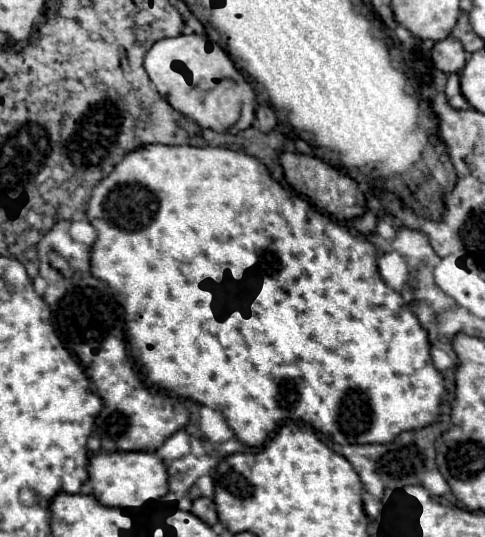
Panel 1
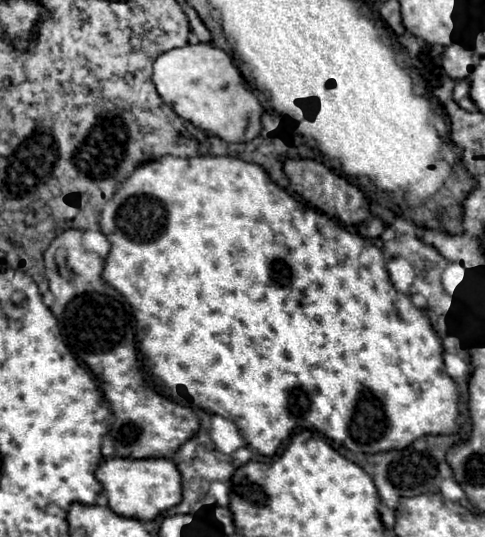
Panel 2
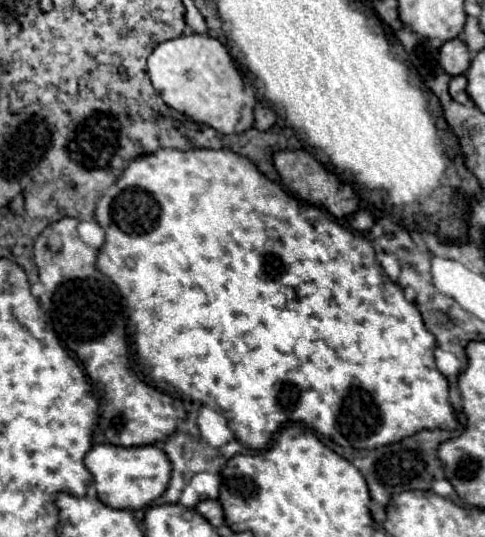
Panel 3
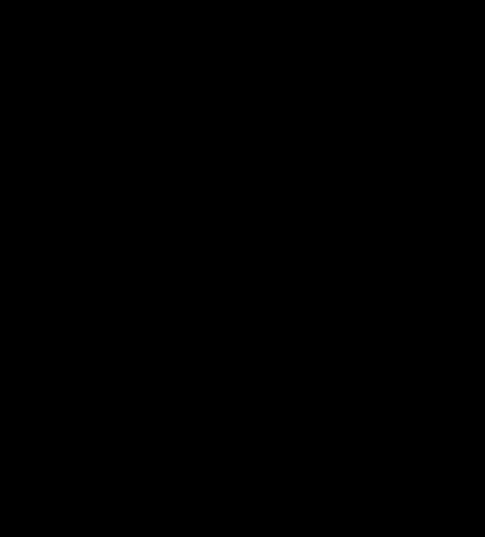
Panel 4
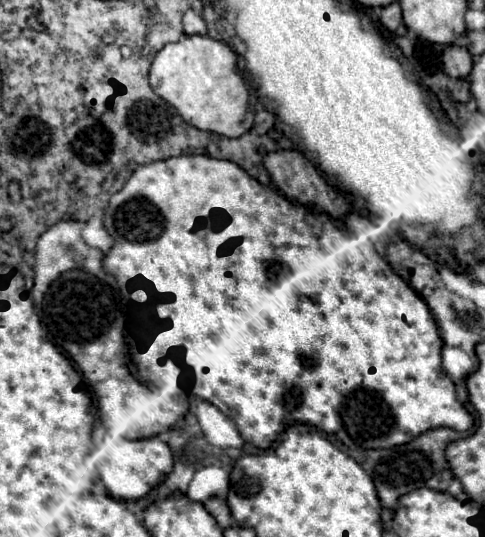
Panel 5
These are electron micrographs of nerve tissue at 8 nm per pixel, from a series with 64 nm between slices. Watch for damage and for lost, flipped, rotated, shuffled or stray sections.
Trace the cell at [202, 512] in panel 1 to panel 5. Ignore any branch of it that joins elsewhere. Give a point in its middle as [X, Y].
[217, 507]

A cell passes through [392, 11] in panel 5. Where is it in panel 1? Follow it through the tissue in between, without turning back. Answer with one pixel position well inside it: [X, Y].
[381, 0]

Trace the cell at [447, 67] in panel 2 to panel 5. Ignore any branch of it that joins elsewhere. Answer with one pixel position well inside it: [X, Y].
[457, 62]

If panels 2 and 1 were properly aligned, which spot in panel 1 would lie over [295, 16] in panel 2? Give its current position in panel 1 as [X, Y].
[289, 9]

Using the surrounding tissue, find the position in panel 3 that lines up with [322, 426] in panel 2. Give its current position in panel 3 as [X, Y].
[310, 419]

